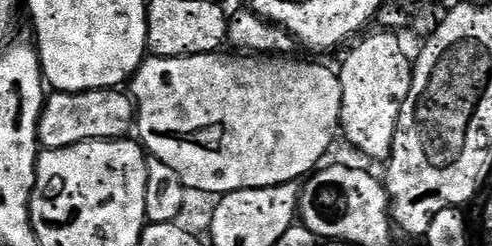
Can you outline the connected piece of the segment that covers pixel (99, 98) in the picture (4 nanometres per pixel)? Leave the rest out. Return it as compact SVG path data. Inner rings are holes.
M99 89L85 93L55 91L46 98L37 138L42 148L62 149L79 142L122 140L132 132L135 124L136 105L122 90Z

